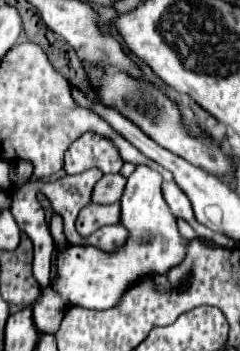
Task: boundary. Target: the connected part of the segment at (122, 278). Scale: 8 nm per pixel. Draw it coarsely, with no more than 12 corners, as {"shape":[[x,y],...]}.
{"shape":[[136,166],[124,188],[128,242],[68,246],[52,286],[66,306],[106,310],[186,254],[162,176]]}

